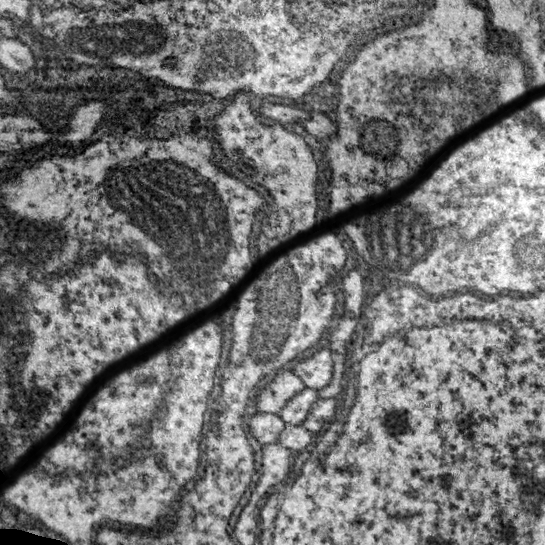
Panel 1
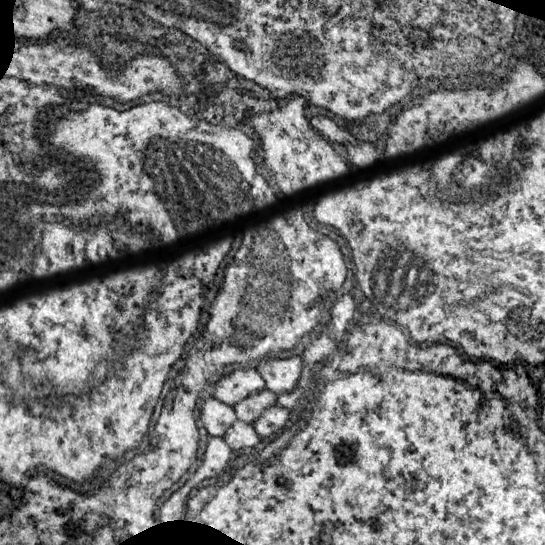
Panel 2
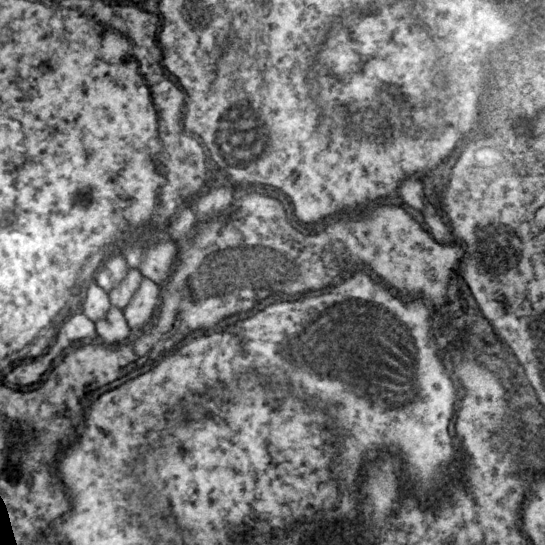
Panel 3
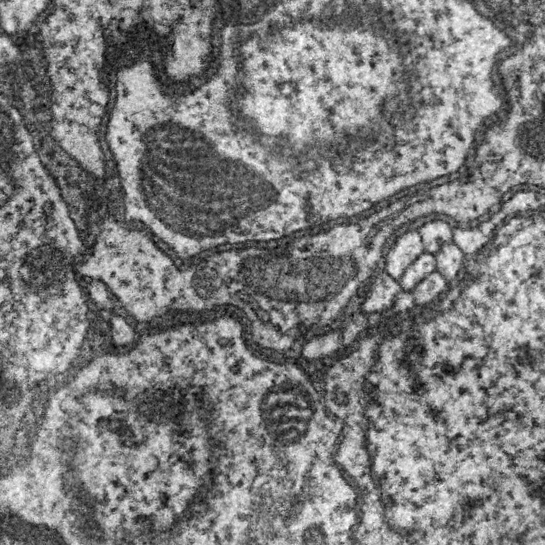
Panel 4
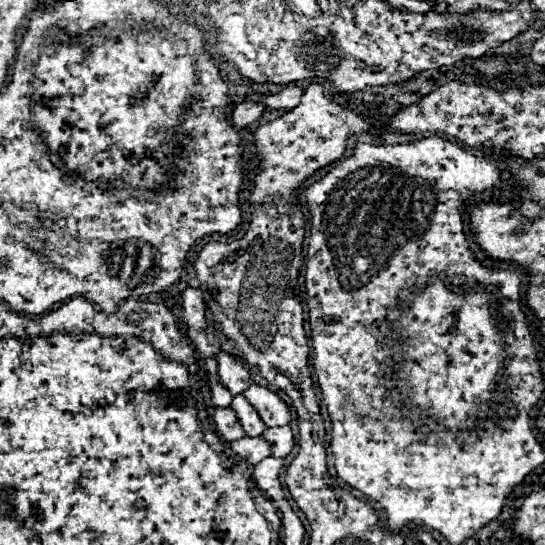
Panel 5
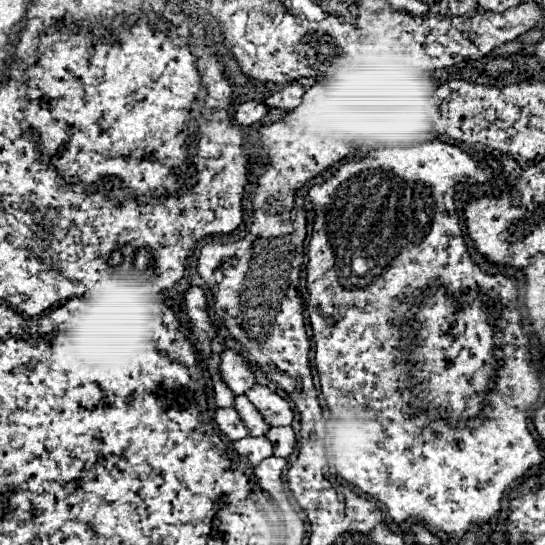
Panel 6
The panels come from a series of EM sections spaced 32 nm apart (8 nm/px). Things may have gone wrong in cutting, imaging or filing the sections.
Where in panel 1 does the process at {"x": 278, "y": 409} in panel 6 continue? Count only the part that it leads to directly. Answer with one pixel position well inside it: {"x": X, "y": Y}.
{"x": 287, "y": 386}

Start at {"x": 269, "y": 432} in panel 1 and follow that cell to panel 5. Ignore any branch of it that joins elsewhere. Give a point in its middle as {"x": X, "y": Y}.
{"x": 280, "y": 438}

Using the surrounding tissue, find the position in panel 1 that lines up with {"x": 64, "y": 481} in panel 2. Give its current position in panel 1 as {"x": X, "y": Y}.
{"x": 130, "y": 525}

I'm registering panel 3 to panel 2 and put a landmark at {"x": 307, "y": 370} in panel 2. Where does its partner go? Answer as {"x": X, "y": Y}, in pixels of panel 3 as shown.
{"x": 161, "y": 233}

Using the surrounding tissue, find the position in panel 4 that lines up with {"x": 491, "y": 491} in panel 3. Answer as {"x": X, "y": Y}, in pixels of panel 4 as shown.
{"x": 79, "y": 30}

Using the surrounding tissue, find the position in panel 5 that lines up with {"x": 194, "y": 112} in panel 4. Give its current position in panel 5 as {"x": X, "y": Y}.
{"x": 444, "y": 228}

